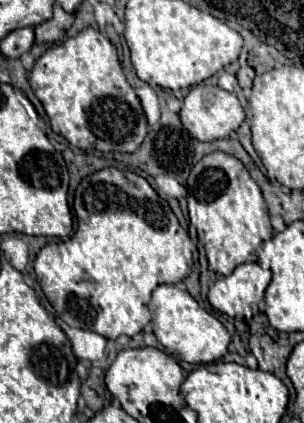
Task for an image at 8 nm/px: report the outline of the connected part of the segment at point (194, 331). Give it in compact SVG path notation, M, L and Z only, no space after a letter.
M161 284L153 290L149 310L153 314L153 334L163 344L165 352L177 360L185 360L189 364L209 364L227 354L227 346L231 336L227 328L213 318L207 310L203 310L187 290L179 290L177 286Z

